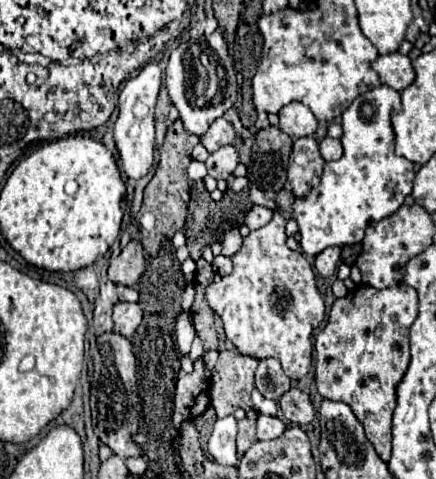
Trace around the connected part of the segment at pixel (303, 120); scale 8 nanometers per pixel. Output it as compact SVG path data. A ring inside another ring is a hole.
M291 102L279 112L279 128L291 138L313 136L317 130L317 118L309 110L309 106L301 102Z

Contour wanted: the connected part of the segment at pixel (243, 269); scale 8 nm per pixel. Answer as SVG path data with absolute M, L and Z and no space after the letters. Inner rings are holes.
M251 188L249 196L255 204L267 206L273 218L267 226L251 230L249 236L243 238L241 250L231 256L233 272L223 276L215 286L207 286L205 298L223 320L225 336L241 354L257 360L279 358L289 378L303 378L311 368L311 336L325 318L325 302L307 258L287 248L287 220L279 214L277 204L265 198L257 188Z

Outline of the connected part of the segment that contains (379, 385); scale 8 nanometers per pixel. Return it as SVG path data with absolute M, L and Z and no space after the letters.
M407 284L387 290L359 286L345 298L337 298L327 326L315 340L315 384L317 392L335 402L351 406L363 424L369 442L381 460L391 458L391 418L395 410L395 390L409 366L409 328L419 312L417 292Z

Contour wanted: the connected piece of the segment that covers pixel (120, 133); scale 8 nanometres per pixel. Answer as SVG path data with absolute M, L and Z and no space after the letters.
M149 62L147 66L143 66L143 70L137 76L127 80L127 84L123 86L123 92L119 94L119 118L113 126L113 136L117 142L119 156L121 156L123 172L131 180L139 180L153 166L153 150L155 150L153 110L155 110L159 88L161 88L161 68L157 62Z

